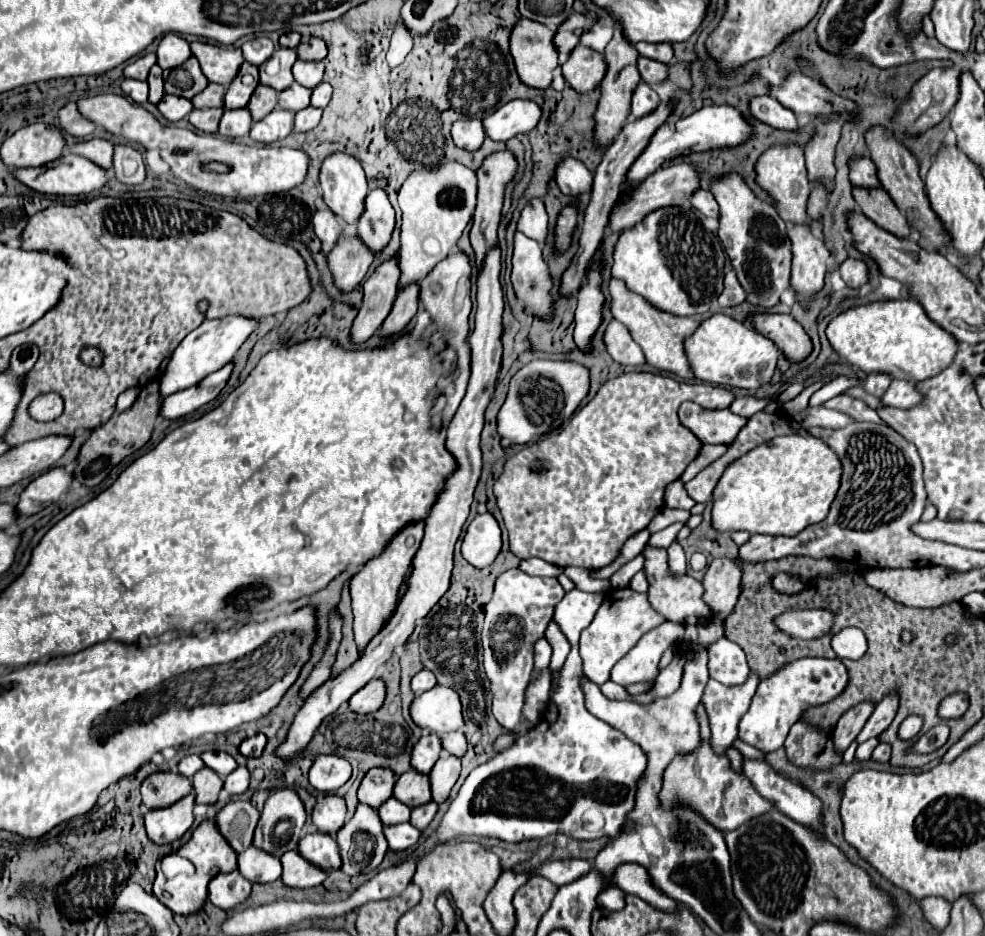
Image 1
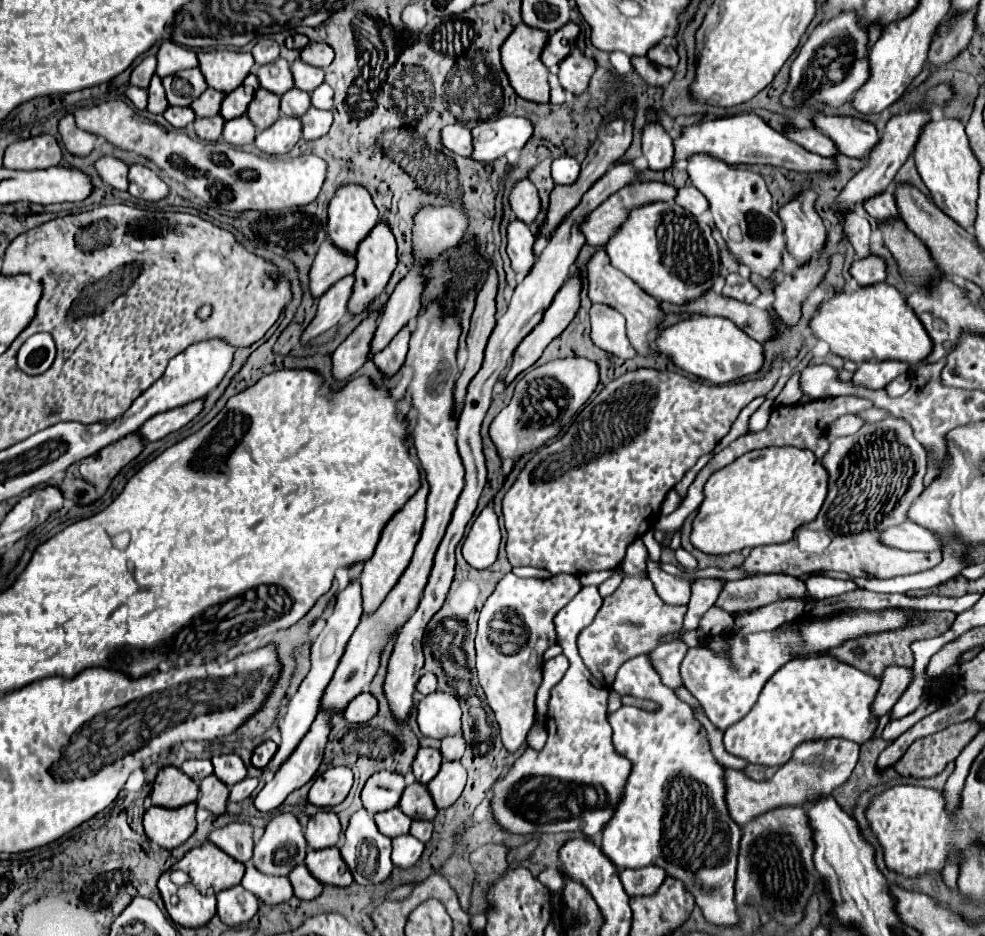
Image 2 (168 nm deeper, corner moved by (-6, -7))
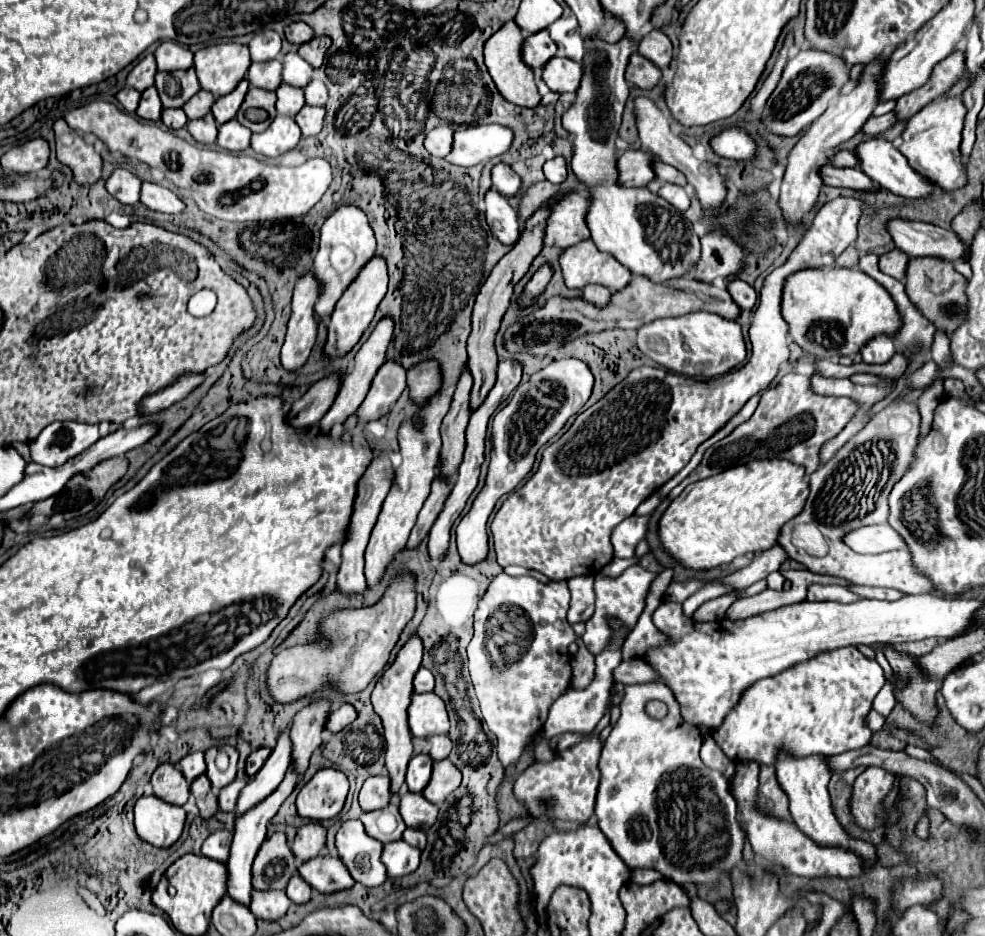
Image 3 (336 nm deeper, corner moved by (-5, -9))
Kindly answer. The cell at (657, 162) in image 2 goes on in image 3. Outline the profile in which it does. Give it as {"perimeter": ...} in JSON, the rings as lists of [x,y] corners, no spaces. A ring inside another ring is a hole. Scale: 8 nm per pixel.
{"perimeter":[[[661,160],[653,162],[653,170],[655,170],[655,176],[659,180],[663,180],[663,182],[671,182],[671,184],[679,184],[679,186],[687,184],[685,176],[677,168],[673,168],[673,166],[669,166],[669,164],[661,162]]]}

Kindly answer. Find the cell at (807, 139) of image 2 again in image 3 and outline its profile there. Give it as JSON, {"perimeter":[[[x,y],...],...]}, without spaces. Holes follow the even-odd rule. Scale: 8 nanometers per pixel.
{"perimeter":[[[837,150],[833,152],[833,158],[831,158],[831,164],[835,166],[857,166],[857,156],[849,150]]]}

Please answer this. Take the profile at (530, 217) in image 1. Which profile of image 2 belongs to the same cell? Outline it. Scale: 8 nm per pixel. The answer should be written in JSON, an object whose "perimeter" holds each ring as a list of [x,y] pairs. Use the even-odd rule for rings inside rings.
{"perimeter":[[[522,178],[518,180],[512,190],[510,190],[510,208],[512,212],[526,224],[534,222],[536,216],[538,216],[538,210],[540,210],[540,198],[538,198],[538,190],[536,186],[528,180],[528,178]]]}

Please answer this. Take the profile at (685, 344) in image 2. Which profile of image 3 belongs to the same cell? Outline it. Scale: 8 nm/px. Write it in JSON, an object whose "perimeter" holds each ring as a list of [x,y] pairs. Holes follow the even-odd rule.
{"perimeter":[[[691,312],[679,318],[661,318],[641,326],[637,330],[637,346],[645,356],[671,372],[707,380],[731,372],[747,358],[741,326],[711,312]]]}

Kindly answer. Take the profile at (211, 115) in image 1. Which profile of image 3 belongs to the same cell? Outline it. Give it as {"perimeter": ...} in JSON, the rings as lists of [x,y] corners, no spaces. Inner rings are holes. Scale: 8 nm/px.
{"perimeter":[[[207,114],[207,116],[201,118],[201,120],[189,120],[189,122],[187,122],[187,130],[191,132],[191,136],[193,136],[199,144],[215,144],[219,126],[217,126],[215,118],[213,118],[211,114]]]}

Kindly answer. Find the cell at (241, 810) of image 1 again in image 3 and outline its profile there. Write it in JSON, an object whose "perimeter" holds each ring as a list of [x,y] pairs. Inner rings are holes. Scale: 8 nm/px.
{"perimeter":[[[217,830],[203,842],[203,856],[225,862],[225,858],[229,858],[231,842],[233,842],[233,832]]]}

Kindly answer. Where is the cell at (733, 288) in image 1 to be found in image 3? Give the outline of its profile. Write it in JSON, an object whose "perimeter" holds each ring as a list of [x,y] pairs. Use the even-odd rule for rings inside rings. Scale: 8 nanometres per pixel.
{"perimeter":[[[735,278],[735,280],[731,280],[731,282],[727,284],[727,290],[729,290],[731,298],[737,302],[737,306],[739,306],[741,310],[751,310],[751,308],[755,308],[757,294],[755,294],[755,290],[753,290],[747,282]]]}

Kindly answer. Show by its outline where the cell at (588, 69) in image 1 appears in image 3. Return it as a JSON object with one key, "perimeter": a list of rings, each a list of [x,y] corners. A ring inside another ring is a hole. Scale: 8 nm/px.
{"perimeter":[[[551,58],[543,70],[543,80],[553,92],[575,92],[581,84],[583,66],[569,58]]]}

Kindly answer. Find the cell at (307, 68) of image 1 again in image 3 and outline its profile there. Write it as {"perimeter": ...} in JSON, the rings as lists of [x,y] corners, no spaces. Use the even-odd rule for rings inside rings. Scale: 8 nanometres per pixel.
{"perimeter":[[[289,52],[283,60],[283,82],[289,86],[305,88],[313,78],[313,68],[301,60],[297,52]]]}

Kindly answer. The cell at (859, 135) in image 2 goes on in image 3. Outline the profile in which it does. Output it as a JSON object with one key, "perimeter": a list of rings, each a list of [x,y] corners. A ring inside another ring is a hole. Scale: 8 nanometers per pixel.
{"perimeter":[[[881,136],[861,142],[853,152],[859,156],[859,168],[871,180],[875,180],[877,184],[881,184],[883,188],[891,190],[897,196],[903,196],[903,198],[921,198],[921,196],[927,196],[927,194],[935,192],[935,186],[925,182],[917,172],[913,172],[913,168],[909,166],[907,158],[889,140],[885,140]]]}

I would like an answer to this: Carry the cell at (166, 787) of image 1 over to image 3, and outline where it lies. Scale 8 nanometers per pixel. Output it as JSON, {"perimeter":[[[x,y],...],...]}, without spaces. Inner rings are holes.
{"perimeter":[[[161,764],[151,778],[153,794],[167,804],[177,804],[183,806],[189,800],[189,784],[185,782],[183,774],[179,768],[173,764]]]}

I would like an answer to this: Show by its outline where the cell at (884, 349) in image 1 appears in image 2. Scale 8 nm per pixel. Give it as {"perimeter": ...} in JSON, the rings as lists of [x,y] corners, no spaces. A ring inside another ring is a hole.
{"perimeter":[[[886,282],[862,286],[852,292],[834,290],[828,300],[820,302],[810,320],[810,330],[818,340],[824,340],[836,356],[848,358],[856,364],[872,358],[918,364],[932,348],[932,340],[922,328],[918,316],[914,316],[914,310],[906,304],[904,296]]]}

